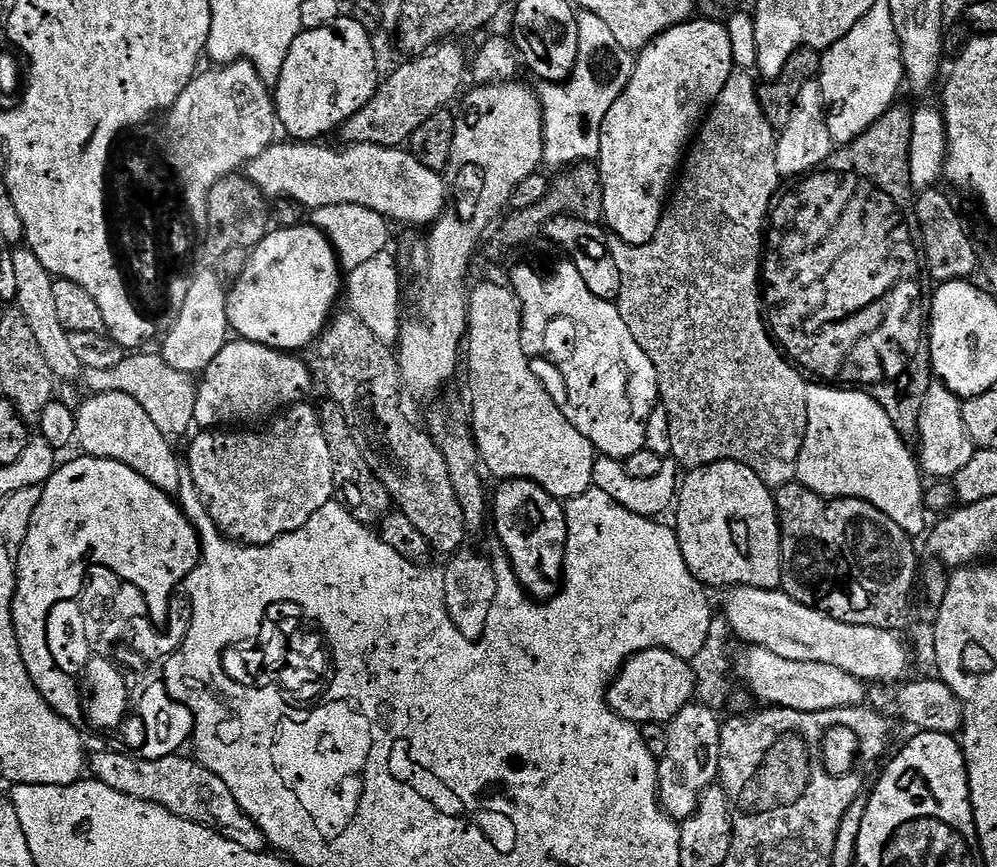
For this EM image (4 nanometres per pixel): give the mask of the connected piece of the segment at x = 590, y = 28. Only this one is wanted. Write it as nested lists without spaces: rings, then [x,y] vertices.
[[[580,10],[575,13],[577,29],[576,68],[577,74],[571,77],[564,94],[555,92],[555,85],[543,83],[537,91],[537,99],[543,120],[542,136],[543,161],[557,168],[566,168],[575,163],[592,162],[600,155],[600,128],[609,113],[610,106],[619,98],[634,67],[633,55],[626,50],[619,51],[618,64],[607,68],[606,59],[616,54],[613,47],[600,40],[609,37],[609,28],[596,15]]]

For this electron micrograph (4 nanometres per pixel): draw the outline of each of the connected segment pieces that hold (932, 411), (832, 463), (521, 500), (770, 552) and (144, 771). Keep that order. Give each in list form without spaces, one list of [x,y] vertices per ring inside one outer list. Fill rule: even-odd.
[[[932,382],[932,385],[921,395],[916,435],[917,441],[920,440],[918,456],[923,470],[928,475],[934,476],[932,478],[936,480],[948,480],[953,478],[957,472],[962,470],[962,468],[970,462],[970,458],[972,458],[976,451],[975,445],[968,436],[963,424],[961,405],[959,402],[959,397],[953,395],[944,384],[939,382]]]
[[[816,386],[820,388],[809,387],[804,394],[804,431],[802,433],[802,443],[800,445],[800,457],[796,463],[796,480],[812,492],[817,492],[820,496],[829,498],[843,498],[845,500],[865,500],[868,504],[873,504],[878,511],[886,514],[890,519],[900,521],[900,525],[905,527],[919,527],[926,521],[926,509],[922,503],[922,485],[908,473],[908,468],[904,465],[904,452],[900,449],[902,437],[897,432],[895,426],[890,422],[886,410],[879,404],[867,391],[853,390],[848,386]]]
[[[505,480],[499,485],[496,497],[490,500],[490,516],[496,519],[495,539],[502,545],[502,552],[516,572],[517,582],[529,597],[547,602],[558,591],[557,581],[564,570],[564,544],[568,541],[568,523],[564,517],[565,505],[555,500],[546,490],[529,480]]]
[[[719,460],[701,468],[691,469],[679,481],[674,501],[674,529],[680,543],[682,558],[693,578],[704,586],[713,584],[719,590],[741,588],[780,588],[780,520],[776,517],[773,489],[744,464]]]
[[[123,750],[96,752],[90,756],[90,772],[95,780],[110,786],[110,790],[118,790],[118,794],[157,804],[159,808],[165,808],[178,818],[186,818],[195,824],[205,824],[207,828],[215,828],[246,850],[269,851],[270,845],[262,830],[241,810],[230,790],[226,790],[222,778],[203,768],[195,759],[187,760],[184,754],[143,760],[137,756],[129,756]]]

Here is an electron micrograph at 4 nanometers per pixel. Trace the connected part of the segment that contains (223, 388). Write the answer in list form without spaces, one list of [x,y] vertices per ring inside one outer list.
[[[236,338],[226,343],[208,368],[203,370],[195,385],[195,427],[216,430],[221,426],[240,426],[243,420],[256,420],[259,416],[268,415],[271,417],[277,410],[287,409],[303,401],[313,381],[307,363],[296,356],[299,355],[268,348],[265,344],[255,344],[253,340]]]

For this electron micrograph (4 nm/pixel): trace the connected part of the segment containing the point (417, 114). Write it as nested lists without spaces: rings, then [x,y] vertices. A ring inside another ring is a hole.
[[[441,42],[435,44],[434,46],[430,46],[426,49],[425,52],[422,53],[421,56],[414,56],[403,61],[405,64],[401,66],[401,68],[396,68],[392,73],[389,74],[388,77],[381,79],[379,81],[376,92],[373,96],[367,100],[367,102],[362,106],[362,110],[358,110],[351,116],[351,118],[342,125],[342,131],[344,131],[344,136],[349,145],[353,144],[377,144],[380,147],[390,147],[390,148],[399,148],[401,146],[407,145],[411,138],[411,135],[414,134],[414,130],[418,129],[418,126],[422,125],[422,122],[426,122],[431,115],[438,111],[442,111],[449,107],[452,99],[455,101],[457,97],[461,95],[462,89],[465,87],[464,84],[464,76],[466,80],[466,56],[464,60],[464,52],[462,49],[456,45],[456,42]]]

